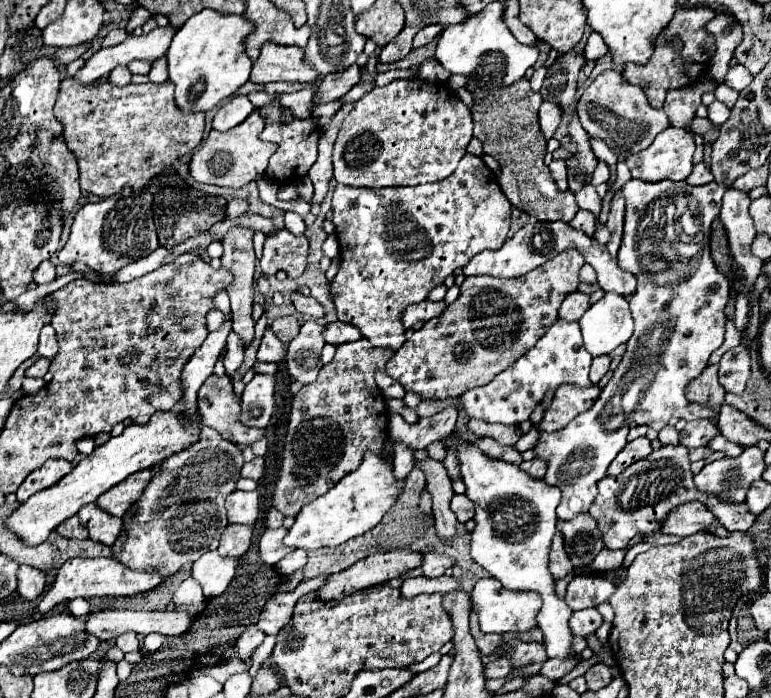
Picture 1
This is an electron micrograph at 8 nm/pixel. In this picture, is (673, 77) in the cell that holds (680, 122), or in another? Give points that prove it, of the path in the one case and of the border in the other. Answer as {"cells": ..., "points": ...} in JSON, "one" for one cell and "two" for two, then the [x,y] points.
{"cells":"two","points":[[663,109],[666,100],[666,95],[669,93],[669,90],[678,90],[684,88],[685,86],[697,83],[701,80]]}

